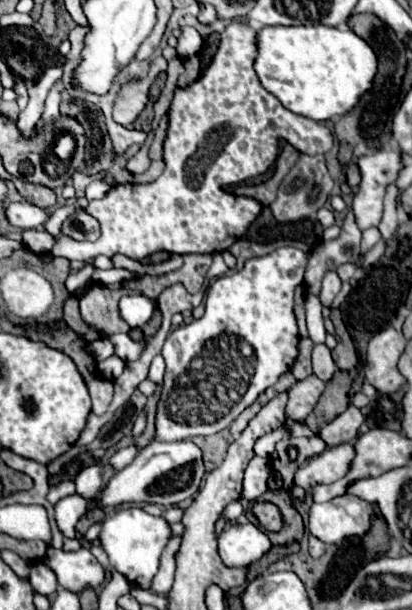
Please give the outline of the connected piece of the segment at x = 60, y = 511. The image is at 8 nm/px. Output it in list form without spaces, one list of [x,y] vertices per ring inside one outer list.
[[[69,495],[55,505],[55,519],[61,533],[69,539],[75,539],[75,523],[85,515],[87,503],[79,495]]]

